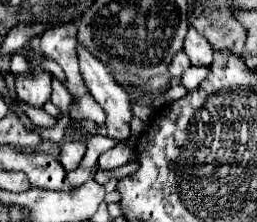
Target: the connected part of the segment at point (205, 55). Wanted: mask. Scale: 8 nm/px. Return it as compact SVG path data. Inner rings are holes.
M189 27L183 49L189 55L193 65L211 65L213 63L213 51L215 51L213 45L203 35L199 35L193 27Z

